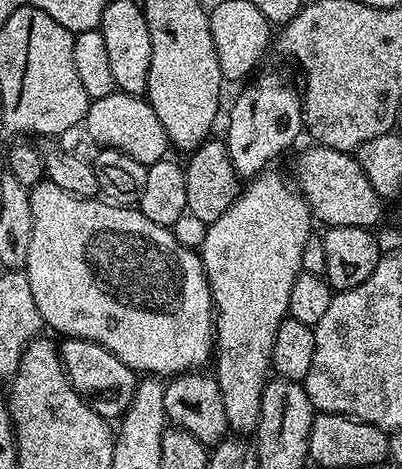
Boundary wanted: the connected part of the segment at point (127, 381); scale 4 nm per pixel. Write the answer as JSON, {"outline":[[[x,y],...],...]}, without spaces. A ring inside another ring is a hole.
{"outline":[[[63,338],[60,343],[60,354],[68,381],[72,389],[76,389],[78,396],[93,411],[100,413],[100,417],[108,421],[121,420],[128,405],[132,405],[132,393],[139,381],[136,372],[124,365],[120,357],[87,339]]]}

